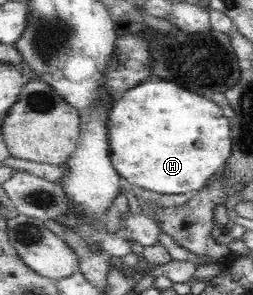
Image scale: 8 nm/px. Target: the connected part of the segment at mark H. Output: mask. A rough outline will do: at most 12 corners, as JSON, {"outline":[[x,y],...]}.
{"outline":[[150,77],[114,101],[112,165],[168,195],[232,153],[214,101]]}

